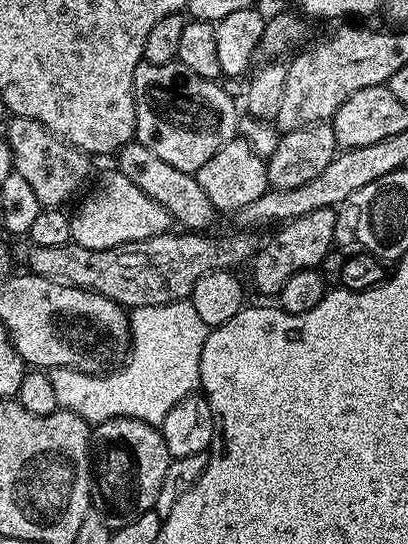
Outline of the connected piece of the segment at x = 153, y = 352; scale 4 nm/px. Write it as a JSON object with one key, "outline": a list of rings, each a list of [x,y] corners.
{"outline":[[[191,300],[131,310],[130,348],[126,353],[128,366],[99,373],[83,373],[77,369],[51,370],[48,378],[54,383],[58,406],[69,409],[92,427],[115,417],[138,419],[159,427],[174,403],[197,392],[200,356],[209,332],[210,327],[202,323]]]}

